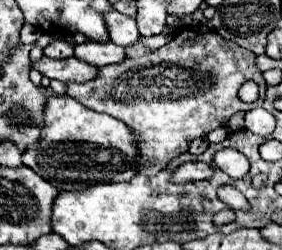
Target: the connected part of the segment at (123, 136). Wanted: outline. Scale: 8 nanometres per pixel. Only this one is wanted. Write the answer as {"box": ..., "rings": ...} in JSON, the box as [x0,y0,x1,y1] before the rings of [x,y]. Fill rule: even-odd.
{"box":[23,93,137,191],"rings":[[[49,93],[49,103],[45,103],[45,119],[41,125],[41,139],[39,143],[45,147],[29,147],[29,151],[23,151],[23,165],[33,169],[37,175],[41,175],[45,181],[53,183],[53,187],[61,191],[81,191],[97,183],[121,183],[133,177],[133,159],[137,157],[137,147],[133,143],[133,133],[129,127],[105,113],[91,111],[83,107],[79,101],[71,99],[69,95],[55,95]],[[57,143],[93,143],[93,145],[57,145]]]}

